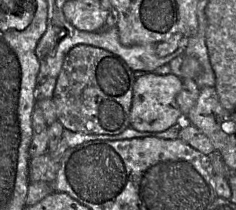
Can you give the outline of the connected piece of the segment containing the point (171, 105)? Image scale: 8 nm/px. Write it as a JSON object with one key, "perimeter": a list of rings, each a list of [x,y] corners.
{"perimeter":[[[148,72],[136,78],[130,110],[130,127],[141,132],[162,132],[183,122],[185,115],[179,109],[175,97],[182,88],[180,77],[172,73],[157,75]]]}

